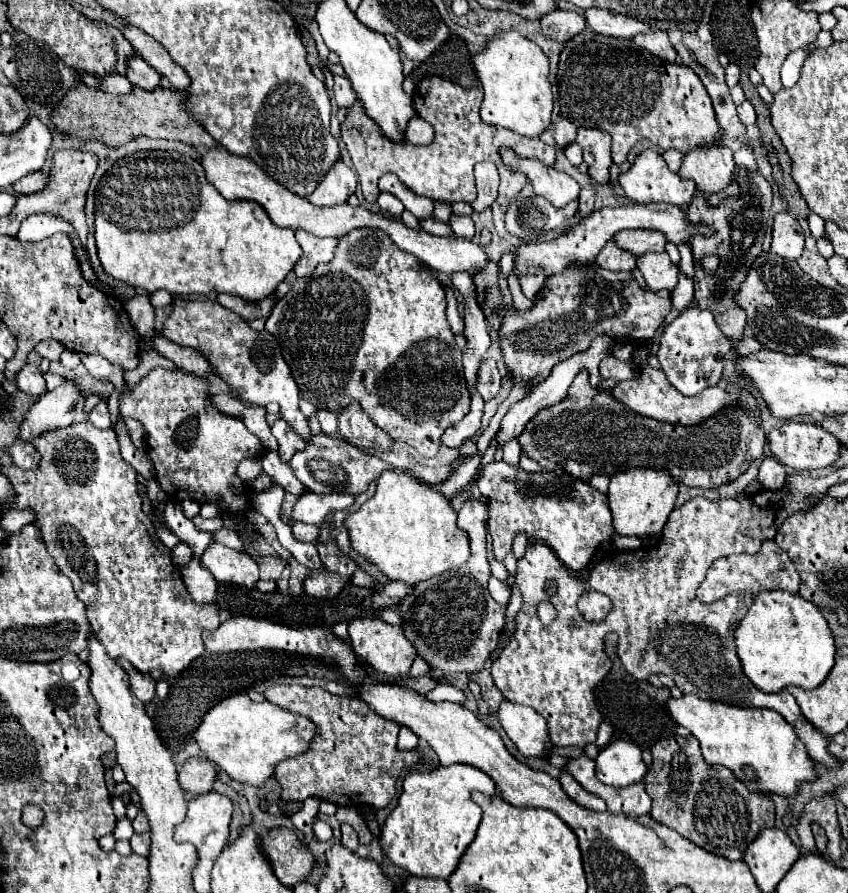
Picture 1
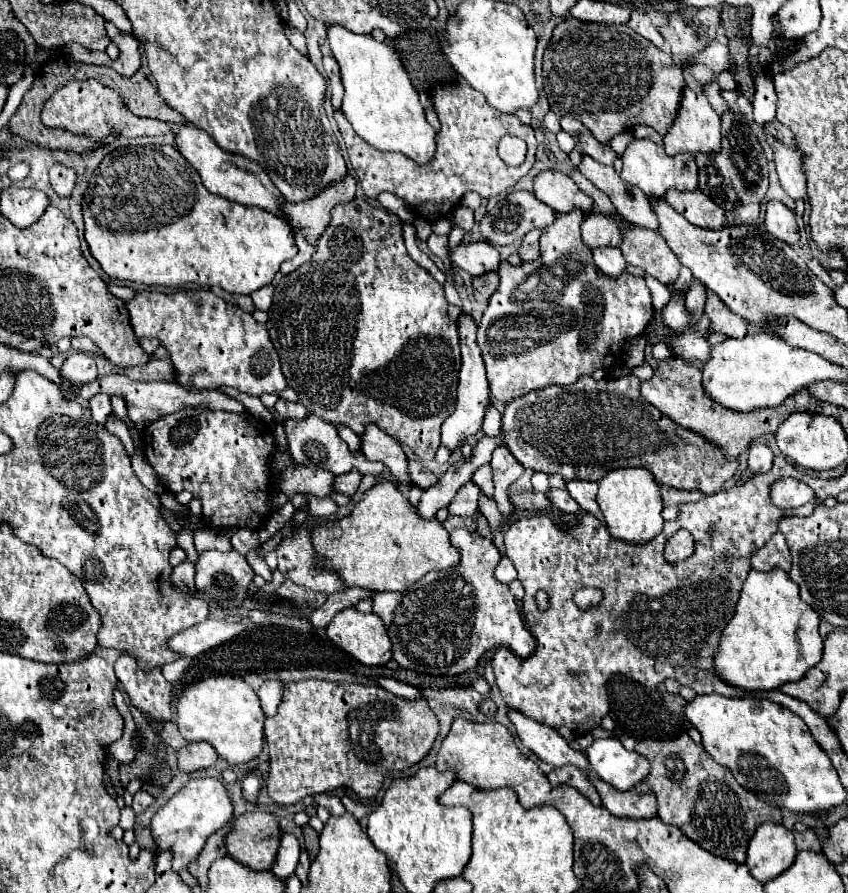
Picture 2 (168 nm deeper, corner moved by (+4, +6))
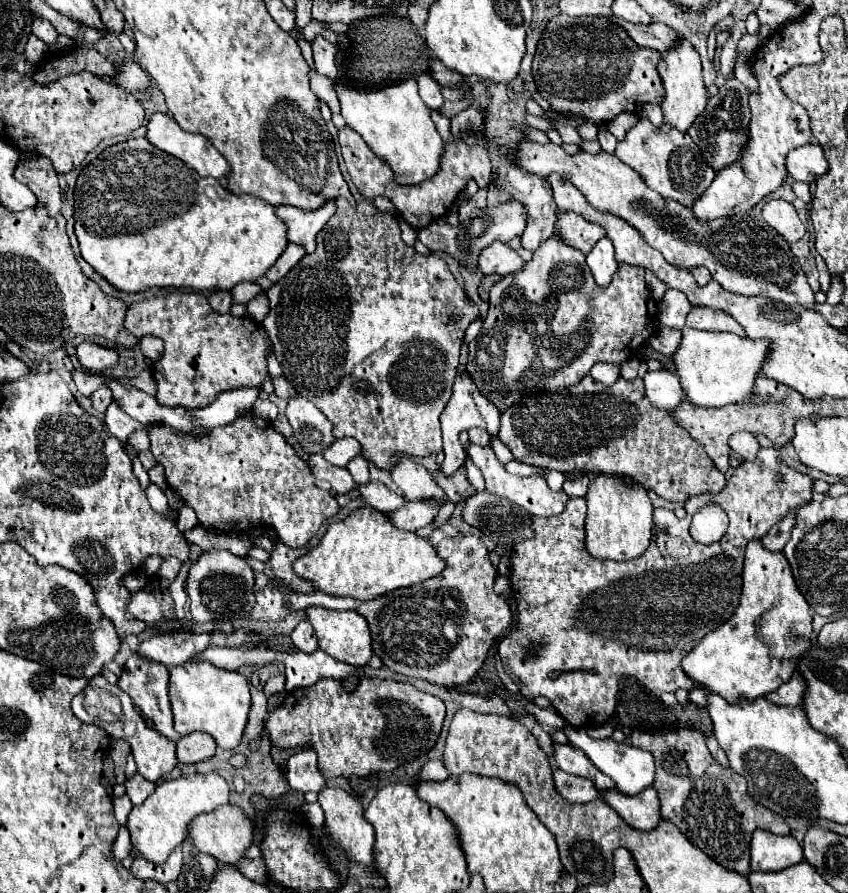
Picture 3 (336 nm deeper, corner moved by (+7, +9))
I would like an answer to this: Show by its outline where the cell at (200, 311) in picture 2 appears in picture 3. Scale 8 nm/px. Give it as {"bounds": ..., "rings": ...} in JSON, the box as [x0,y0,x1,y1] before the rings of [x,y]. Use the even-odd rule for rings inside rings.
{"bounds":[125,292,273,408],"rings":[[[173,292],[169,296],[157,296],[143,302],[133,302],[125,316],[125,330],[129,334],[147,332],[165,342],[165,350],[157,362],[153,362],[153,376],[157,380],[157,400],[165,406],[201,408],[209,406],[223,390],[257,388],[267,376],[267,356],[273,352],[271,340],[263,326],[249,318],[235,318],[231,314],[215,314],[207,298],[199,292]]]}

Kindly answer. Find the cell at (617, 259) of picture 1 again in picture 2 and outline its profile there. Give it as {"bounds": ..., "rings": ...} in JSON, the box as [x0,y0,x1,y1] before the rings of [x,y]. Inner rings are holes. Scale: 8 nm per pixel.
{"bounds":[594,247,628,277],"rings":[[[596,247],[594,249],[594,263],[608,277],[618,277],[628,265],[618,247]]]}

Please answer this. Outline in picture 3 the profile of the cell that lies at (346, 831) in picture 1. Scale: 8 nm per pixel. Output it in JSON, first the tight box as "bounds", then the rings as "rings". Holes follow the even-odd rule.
{"bounds":[287,750,325,794],"rings":[[[301,750],[287,758],[289,784],[297,792],[315,792],[319,794],[325,788],[325,780],[317,770],[317,754],[313,750]]]}

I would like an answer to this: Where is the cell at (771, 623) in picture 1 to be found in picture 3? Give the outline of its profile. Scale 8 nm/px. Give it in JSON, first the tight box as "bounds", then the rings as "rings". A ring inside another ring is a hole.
{"bounds":[683,542,813,702],"rings":[[[749,542],[737,610],[683,658],[683,670],[709,692],[717,692],[729,702],[739,696],[755,700],[777,690],[793,676],[799,658],[813,644],[811,636],[811,608],[795,586],[789,562],[781,552],[769,552],[761,542]]]}

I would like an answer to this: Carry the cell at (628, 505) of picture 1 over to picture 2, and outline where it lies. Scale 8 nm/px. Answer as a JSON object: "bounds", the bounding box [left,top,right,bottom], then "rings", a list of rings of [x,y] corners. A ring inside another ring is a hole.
{"bounds":[596,469,662,545],"rings":[[[616,469],[614,473],[608,473],[602,481],[598,481],[596,501],[604,515],[608,533],[616,541],[646,545],[654,535],[662,531],[662,497],[658,485],[654,485],[650,477],[650,471],[646,469]]]}

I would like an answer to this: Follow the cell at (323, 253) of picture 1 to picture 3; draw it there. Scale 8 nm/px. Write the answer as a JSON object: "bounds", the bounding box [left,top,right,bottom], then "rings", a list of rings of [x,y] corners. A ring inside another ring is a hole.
{"bounds":[267,244,305,282],"rings":[[[289,244],[287,248],[285,248],[285,252],[281,254],[281,258],[267,270],[267,278],[271,280],[271,282],[277,282],[279,278],[283,278],[301,258],[305,256],[305,250],[303,250],[303,246],[295,246],[295,244]]]}

